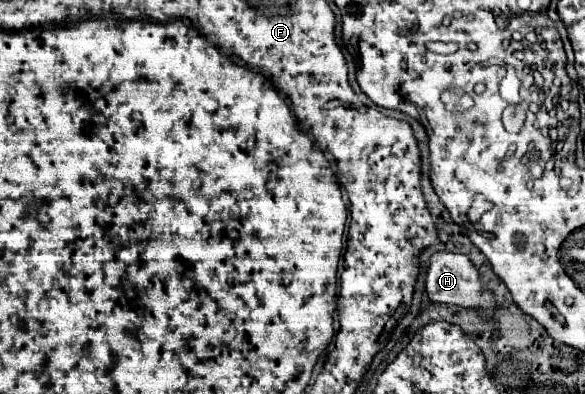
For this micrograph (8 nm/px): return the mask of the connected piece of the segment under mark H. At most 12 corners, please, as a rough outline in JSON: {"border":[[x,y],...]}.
{"border":[[435,251],[425,289],[431,301],[491,315],[483,291],[473,263]]}

